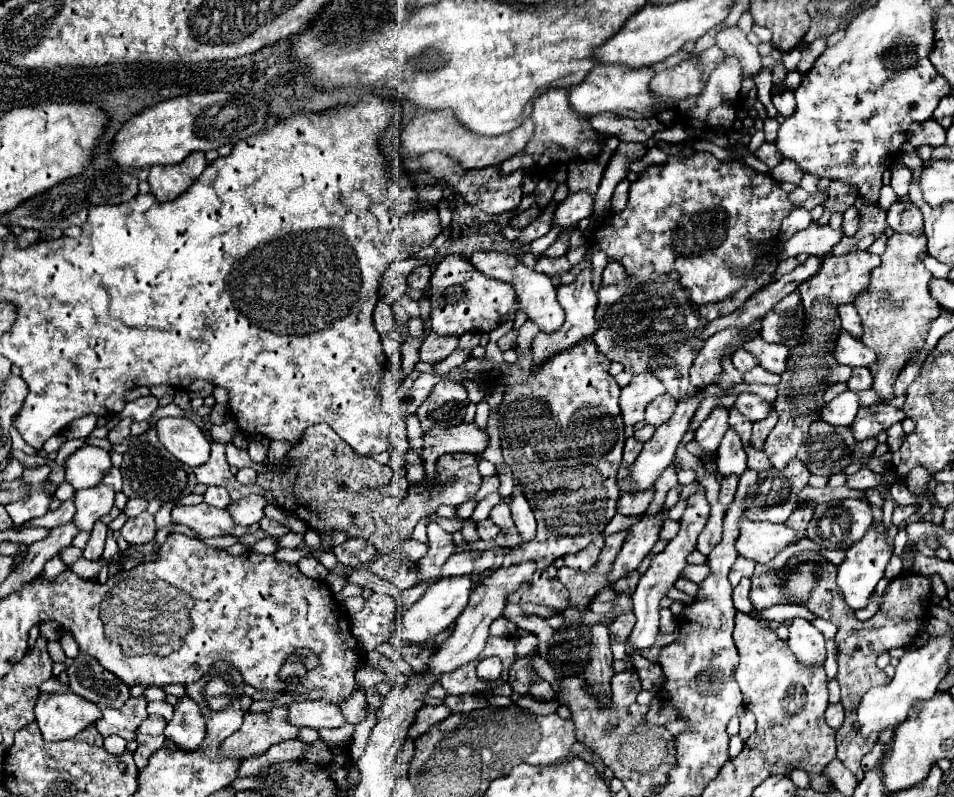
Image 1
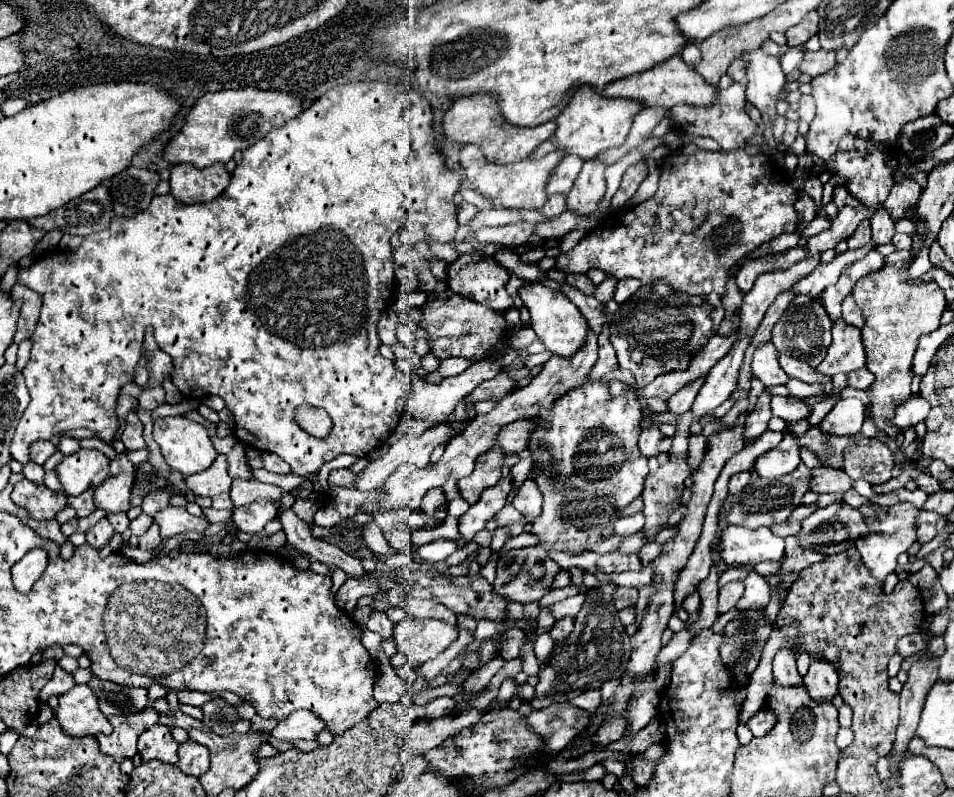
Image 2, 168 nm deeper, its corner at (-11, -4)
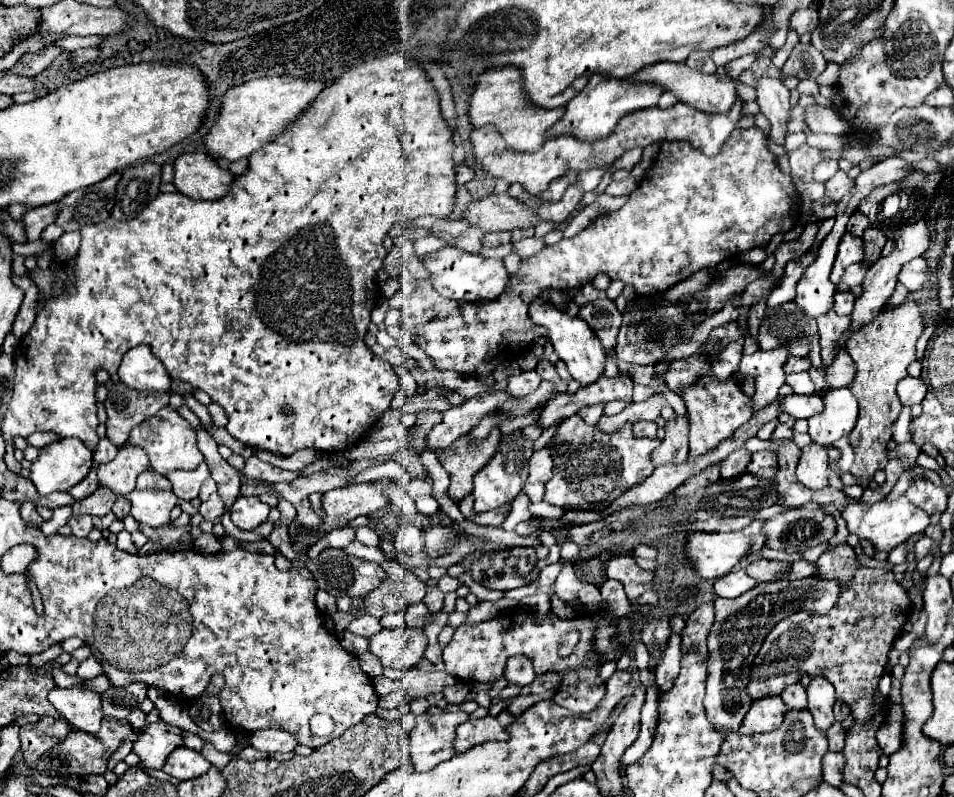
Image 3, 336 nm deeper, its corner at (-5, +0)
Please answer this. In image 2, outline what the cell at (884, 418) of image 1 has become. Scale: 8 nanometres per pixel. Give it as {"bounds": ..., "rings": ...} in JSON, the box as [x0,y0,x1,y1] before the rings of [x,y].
{"bounds":[891,394,929,430],"rings":[[[913,394],[909,396],[897,410],[895,410],[895,418],[891,420],[895,426],[899,426],[901,430],[915,426],[917,422],[925,420],[929,414],[929,404],[921,394]]]}

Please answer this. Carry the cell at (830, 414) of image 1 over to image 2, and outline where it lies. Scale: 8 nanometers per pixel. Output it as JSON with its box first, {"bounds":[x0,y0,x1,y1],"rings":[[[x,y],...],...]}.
{"bounds":[819,398,865,436],"rings":[[[841,398],[835,408],[825,416],[819,428],[835,436],[853,436],[861,430],[865,420],[865,406],[857,398]]]}

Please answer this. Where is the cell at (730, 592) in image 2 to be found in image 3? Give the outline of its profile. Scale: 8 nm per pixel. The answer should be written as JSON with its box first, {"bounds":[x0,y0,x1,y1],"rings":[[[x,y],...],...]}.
{"bounds":[681,602,715,656],"rings":[[[703,602],[693,614],[689,614],[687,624],[681,632],[681,650],[685,652],[689,644],[697,644],[699,652],[707,656],[707,634],[711,630],[711,624],[715,620],[715,608],[713,602]]]}

